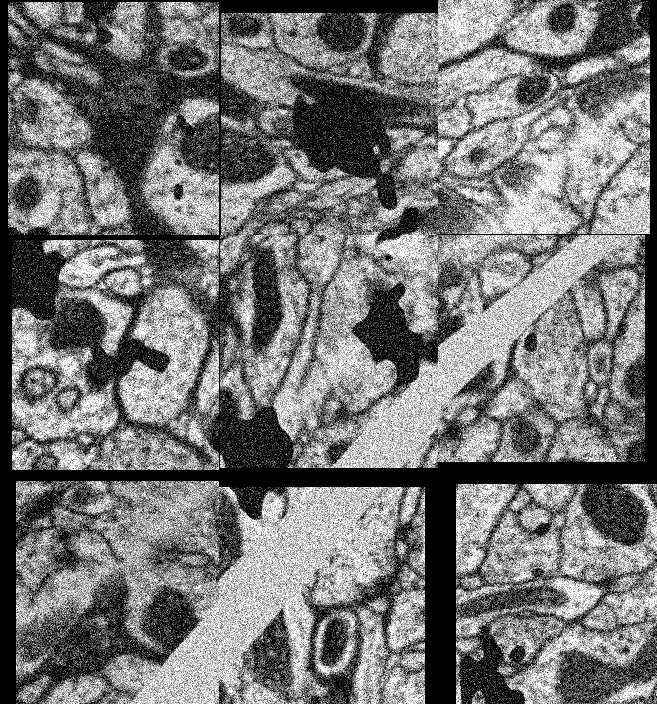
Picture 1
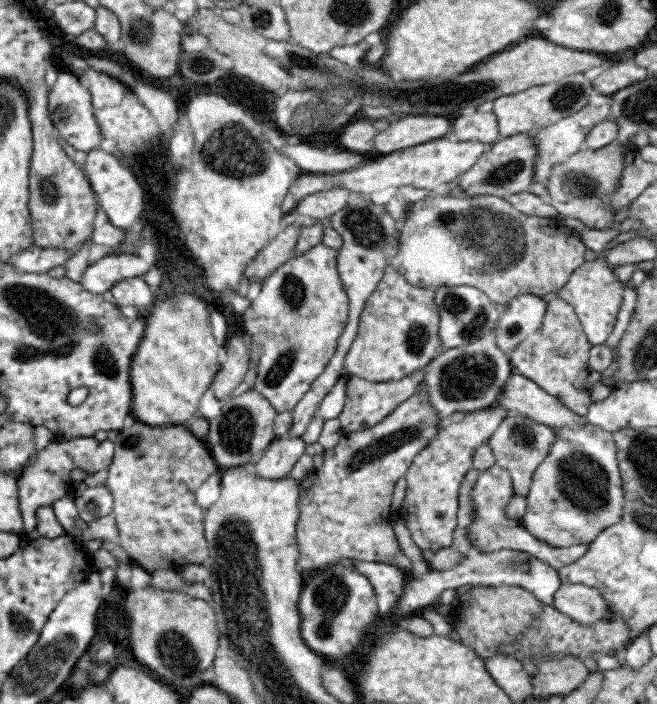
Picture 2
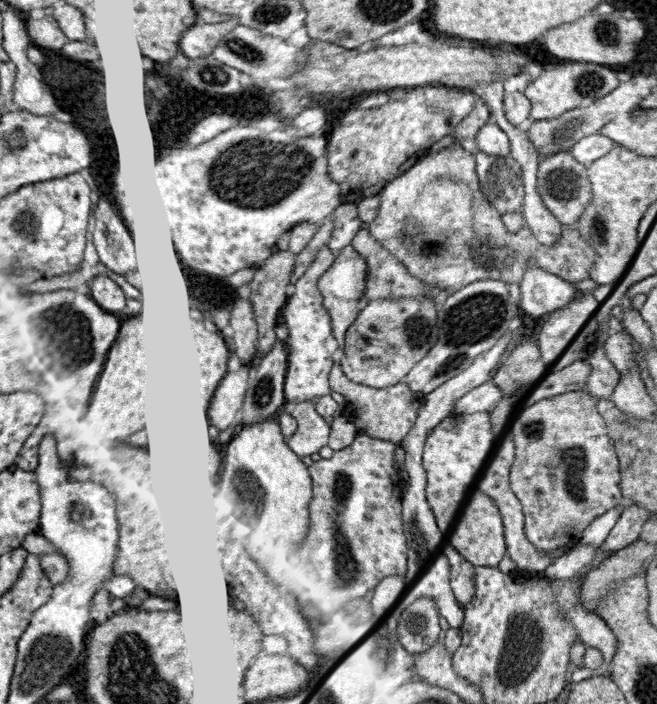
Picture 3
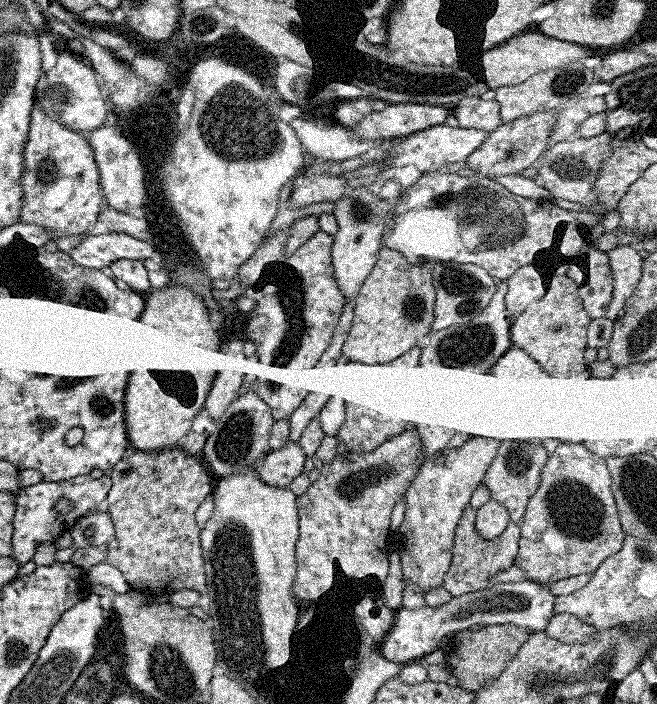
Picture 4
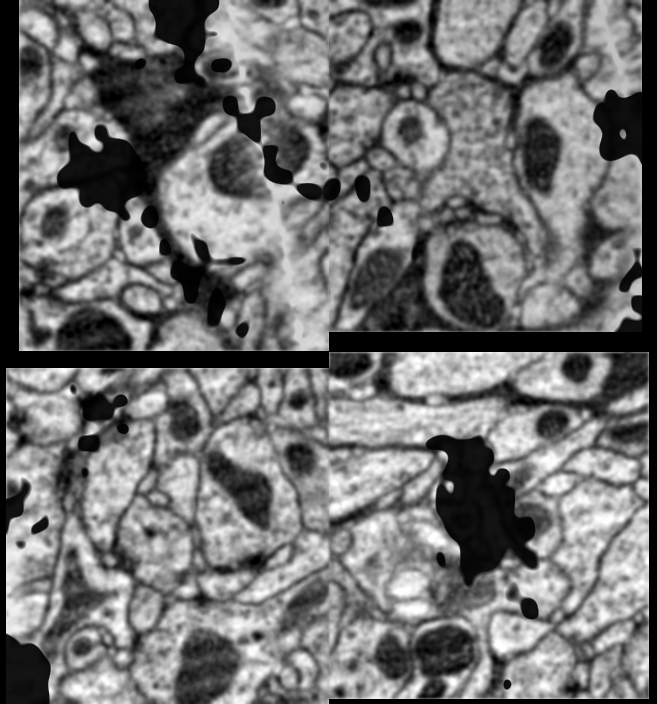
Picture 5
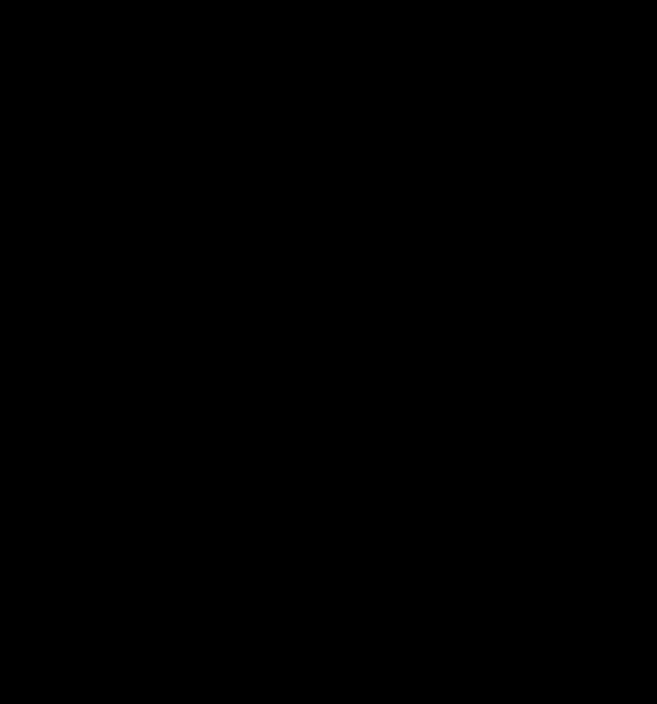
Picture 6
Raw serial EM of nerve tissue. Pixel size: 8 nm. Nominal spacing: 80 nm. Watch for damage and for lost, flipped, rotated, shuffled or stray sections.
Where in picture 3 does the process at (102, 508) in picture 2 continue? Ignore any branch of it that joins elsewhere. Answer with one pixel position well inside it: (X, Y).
(78, 519)

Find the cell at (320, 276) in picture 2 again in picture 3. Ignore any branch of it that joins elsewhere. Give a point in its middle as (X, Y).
(309, 346)

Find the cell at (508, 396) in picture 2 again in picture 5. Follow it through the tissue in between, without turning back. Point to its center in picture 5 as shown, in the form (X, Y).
(151, 404)

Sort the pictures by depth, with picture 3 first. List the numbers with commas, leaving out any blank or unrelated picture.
3, 5, 1, 4, 2

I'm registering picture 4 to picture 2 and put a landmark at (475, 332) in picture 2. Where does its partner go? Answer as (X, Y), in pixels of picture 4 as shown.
(477, 306)

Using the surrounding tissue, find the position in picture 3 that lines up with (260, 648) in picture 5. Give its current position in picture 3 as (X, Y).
(573, 623)

